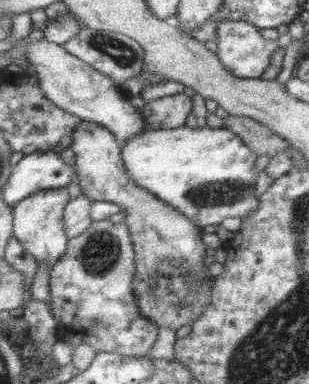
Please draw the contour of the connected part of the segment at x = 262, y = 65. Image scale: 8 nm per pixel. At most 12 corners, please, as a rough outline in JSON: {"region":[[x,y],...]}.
{"region":[[245,18],[218,24],[218,53],[240,78],[260,79],[284,51]]}

